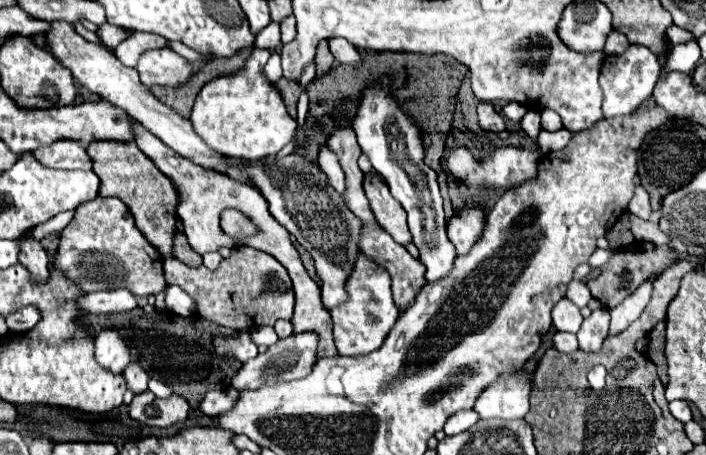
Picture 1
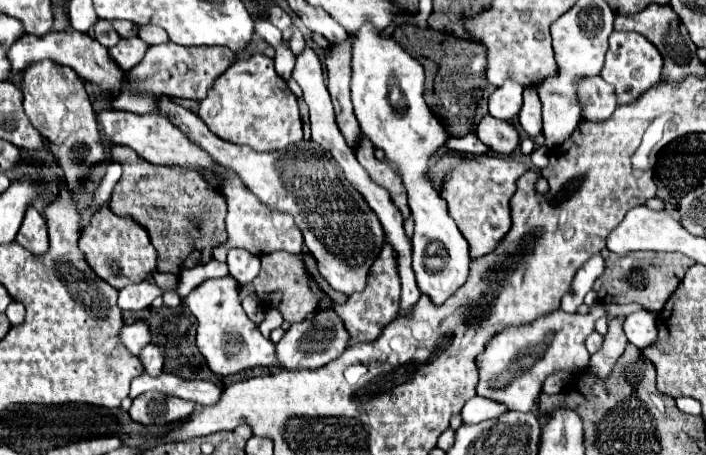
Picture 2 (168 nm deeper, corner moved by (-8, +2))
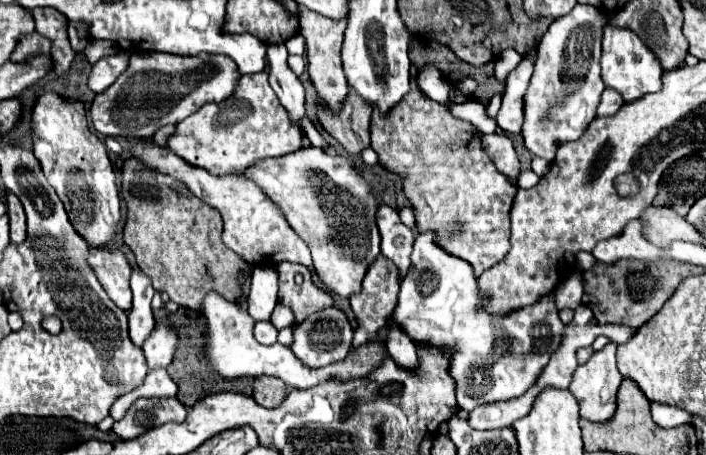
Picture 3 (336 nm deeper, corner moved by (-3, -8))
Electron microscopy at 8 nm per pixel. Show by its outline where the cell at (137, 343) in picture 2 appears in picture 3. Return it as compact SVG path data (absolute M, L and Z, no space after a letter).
M133 267L131 291L133 307L129 311L129 337L133 345L141 347L155 329L155 317L151 311L151 297L155 289L151 287L151 281L147 281L147 275L143 275L143 271L139 271L137 267Z

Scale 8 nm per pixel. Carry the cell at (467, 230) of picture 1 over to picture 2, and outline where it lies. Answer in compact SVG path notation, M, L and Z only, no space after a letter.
M482 157L470 163L460 163L454 167L442 183L442 199L448 203L448 213L456 221L460 233L470 245L470 257L478 259L492 253L492 249L502 241L510 229L510 197L516 191L516 181L532 165L512 163L498 157Z

